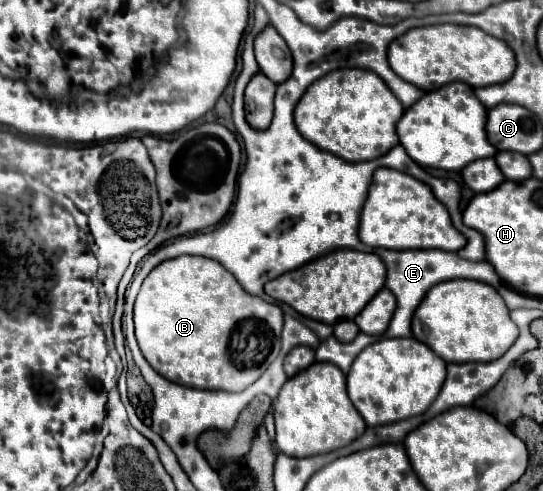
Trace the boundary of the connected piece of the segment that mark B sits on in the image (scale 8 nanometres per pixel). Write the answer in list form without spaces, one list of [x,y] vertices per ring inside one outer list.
[[[193,255],[157,265],[135,301],[135,337],[147,363],[177,385],[243,391],[281,351],[283,311],[249,295],[217,261]]]

